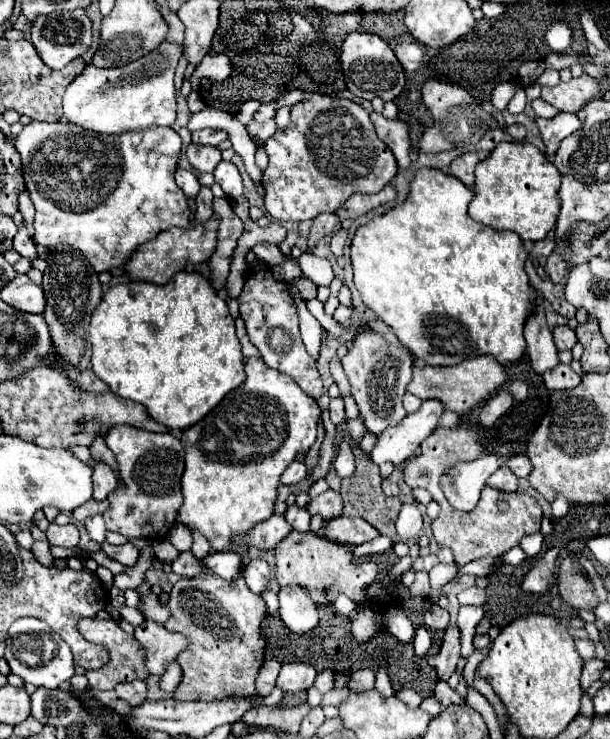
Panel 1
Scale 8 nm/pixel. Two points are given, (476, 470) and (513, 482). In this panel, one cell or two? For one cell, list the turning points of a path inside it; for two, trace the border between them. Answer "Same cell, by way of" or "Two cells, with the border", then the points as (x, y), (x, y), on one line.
Two cells, with the border (486, 486), (489, 477), (504, 462)

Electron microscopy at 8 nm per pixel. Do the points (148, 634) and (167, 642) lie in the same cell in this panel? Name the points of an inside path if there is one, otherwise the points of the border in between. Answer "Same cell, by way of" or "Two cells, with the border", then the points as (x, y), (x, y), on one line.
Same cell, by way of (157, 642)

